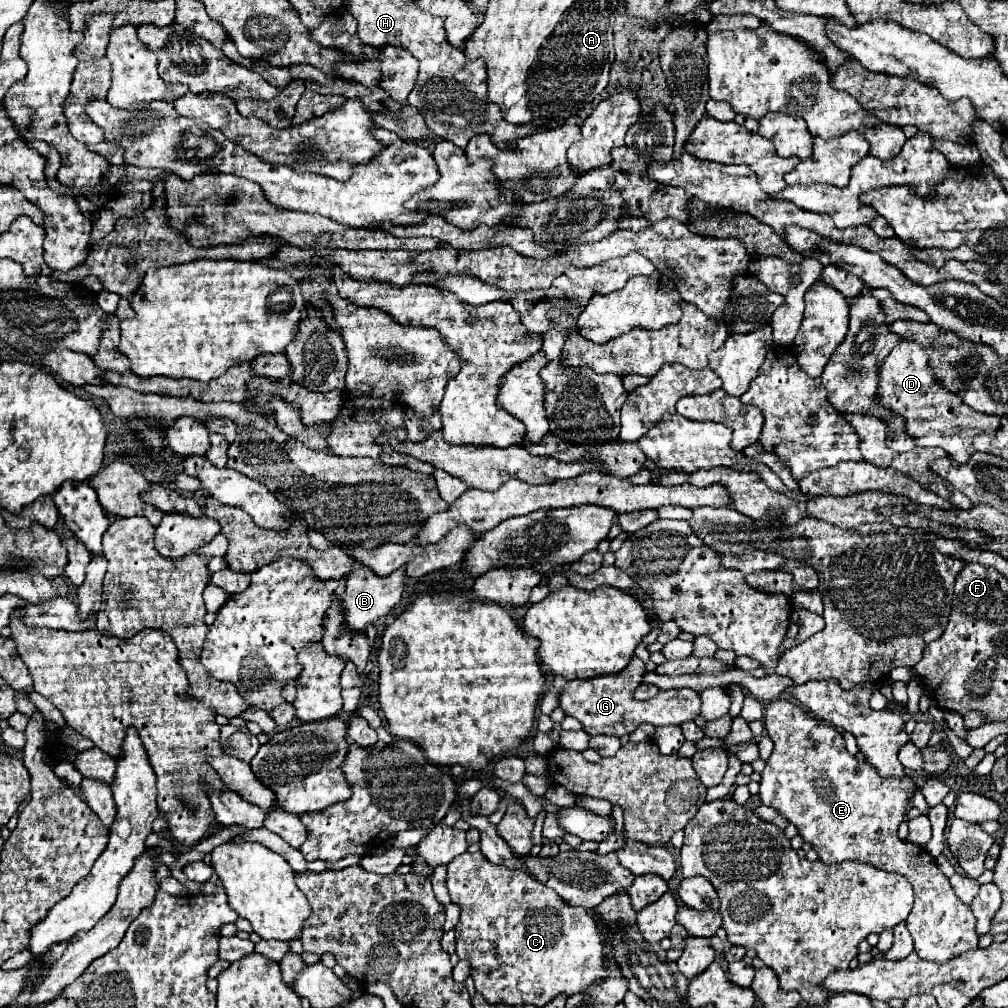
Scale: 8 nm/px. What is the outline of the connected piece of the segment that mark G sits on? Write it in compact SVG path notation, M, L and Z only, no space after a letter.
M632 658L626 668L614 675L598 676L590 680L570 680L560 696L560 708L568 716L580 720L588 734L606 734L606 736L624 736L632 734L632 726L652 724L652 726L666 726L666 724L684 724L694 720L700 714L700 694L690 688L680 690L664 690L652 700L636 702L634 698L636 688L641 684L642 674L646 672L644 662L640 658Z

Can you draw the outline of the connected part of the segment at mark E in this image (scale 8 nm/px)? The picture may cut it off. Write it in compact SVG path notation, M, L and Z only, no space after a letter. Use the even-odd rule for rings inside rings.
M772 700L766 708L764 724L774 742L774 752L762 770L762 804L772 806L788 818L824 864L856 860L904 876L914 888L914 906L906 918L906 926L914 938L914 952L924 960L940 964L978 948L978 934L990 934L992 918L1000 908L1000 890L992 882L980 886L970 910L954 894L934 858L920 846L898 838L898 826L906 816L910 800L908 792L914 784L912 778L878 776L870 762L848 754L844 738L834 726L810 716L792 702Z

